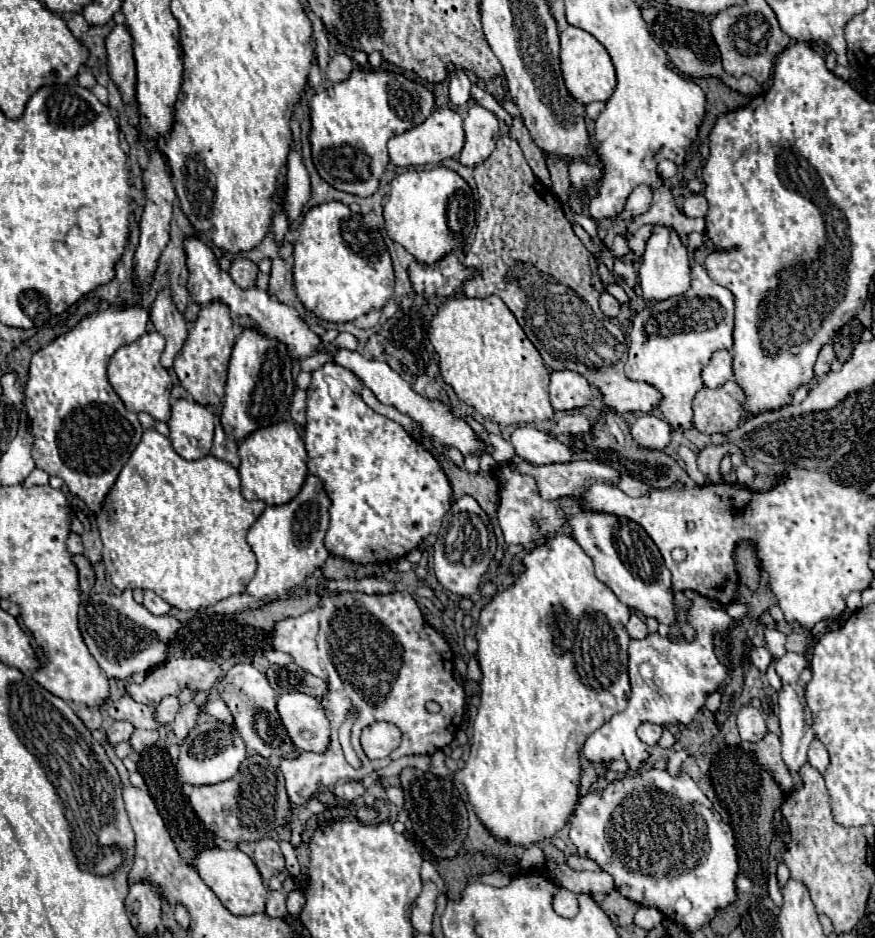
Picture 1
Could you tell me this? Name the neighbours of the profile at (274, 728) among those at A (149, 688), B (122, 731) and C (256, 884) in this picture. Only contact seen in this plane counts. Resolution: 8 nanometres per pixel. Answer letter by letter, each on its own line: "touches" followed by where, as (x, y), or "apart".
A: touches (221, 678)
B: apart
C: apart

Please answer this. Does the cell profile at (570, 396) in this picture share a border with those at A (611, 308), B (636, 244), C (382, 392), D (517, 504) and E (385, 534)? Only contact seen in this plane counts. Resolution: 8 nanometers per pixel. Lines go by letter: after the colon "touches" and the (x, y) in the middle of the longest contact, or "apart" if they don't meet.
A: apart
B: apart
C: apart
D: apart
E: apart

